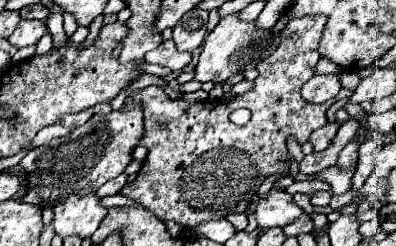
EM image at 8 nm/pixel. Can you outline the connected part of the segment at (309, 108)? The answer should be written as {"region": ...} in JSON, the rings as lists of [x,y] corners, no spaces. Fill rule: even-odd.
{"region":[[[327,16],[291,18],[283,28],[281,46],[271,58],[259,62],[255,88],[235,102],[171,100],[159,86],[149,86],[135,94],[133,102],[123,108],[143,102],[147,134],[139,144],[147,146],[149,154],[135,182],[129,182],[121,194],[139,200],[157,218],[175,220],[183,228],[245,212],[269,174],[289,170],[285,162],[279,162],[289,154],[285,144],[287,136],[297,136],[299,144],[307,142],[309,134],[327,122],[325,112],[330,106],[342,96],[351,96],[349,90],[342,88],[335,98],[323,104],[311,104],[301,98],[301,86],[315,74],[325,24]],[[235,108],[251,110],[249,124],[235,126],[229,120]]]}

